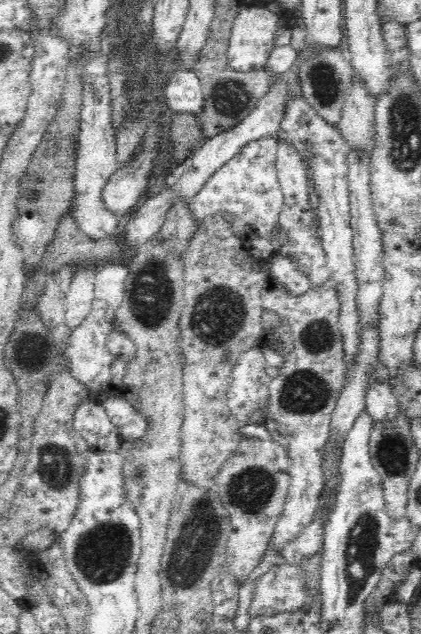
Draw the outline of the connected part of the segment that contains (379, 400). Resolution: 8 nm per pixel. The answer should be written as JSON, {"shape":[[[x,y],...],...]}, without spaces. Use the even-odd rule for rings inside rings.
{"shape":[[[376,380],[370,384],[365,395],[365,407],[373,422],[385,422],[395,418],[400,408],[398,398],[392,390],[392,382]]]}

